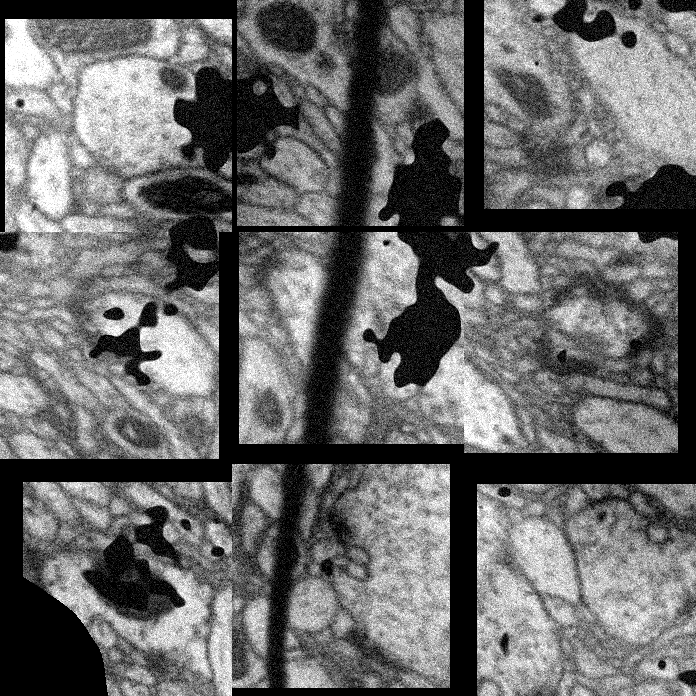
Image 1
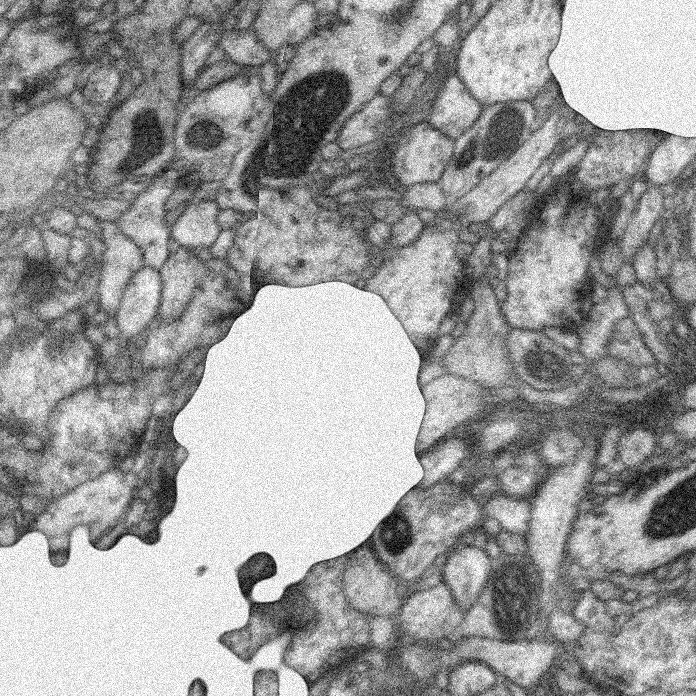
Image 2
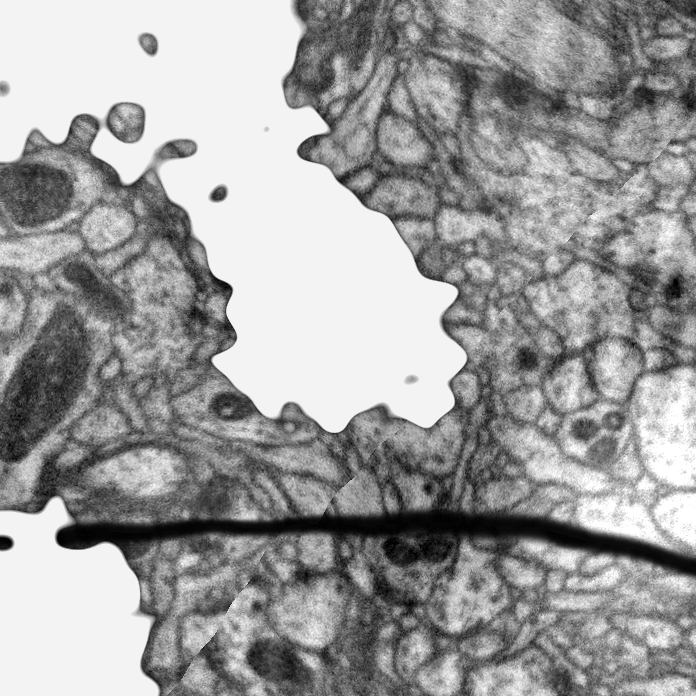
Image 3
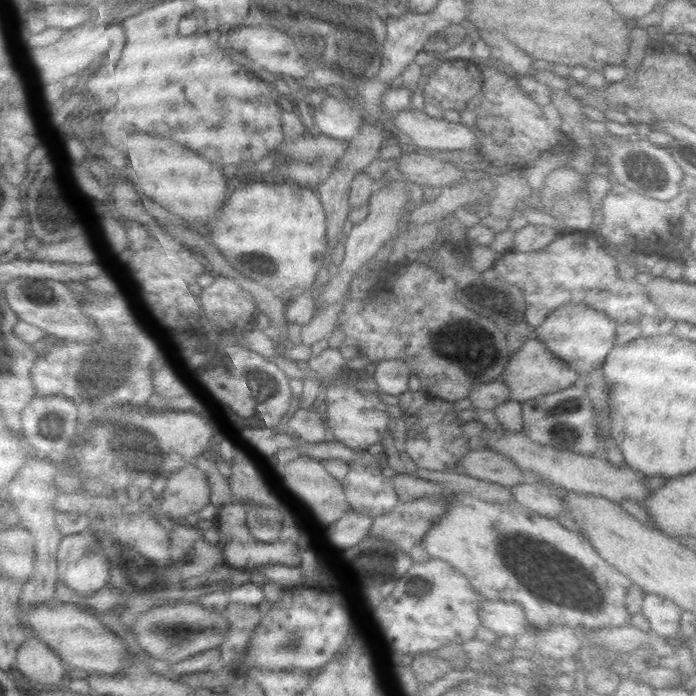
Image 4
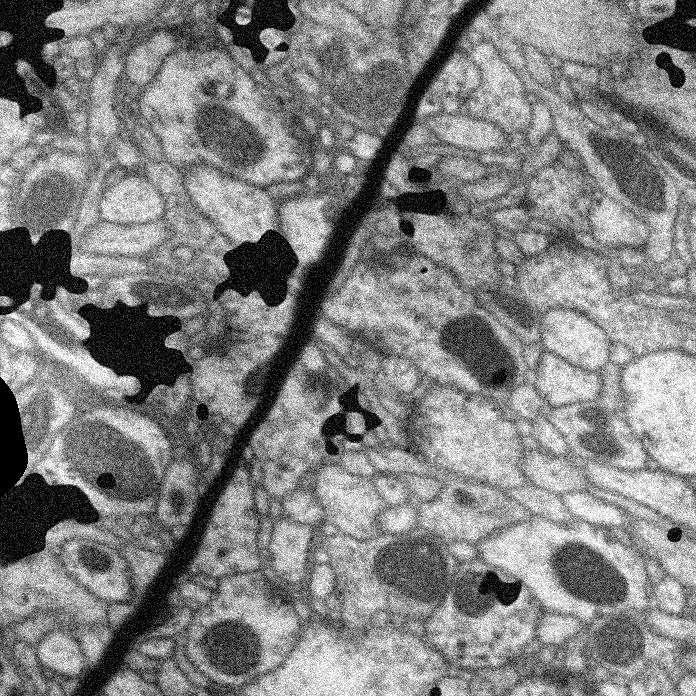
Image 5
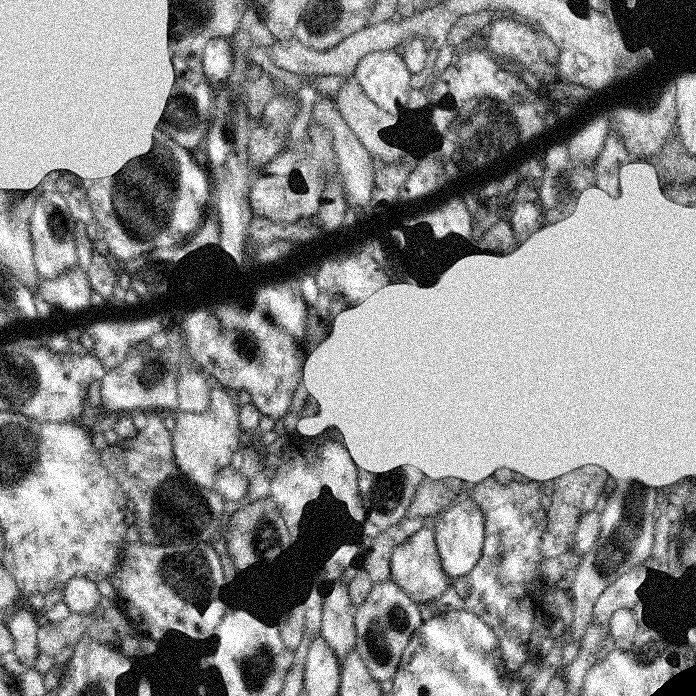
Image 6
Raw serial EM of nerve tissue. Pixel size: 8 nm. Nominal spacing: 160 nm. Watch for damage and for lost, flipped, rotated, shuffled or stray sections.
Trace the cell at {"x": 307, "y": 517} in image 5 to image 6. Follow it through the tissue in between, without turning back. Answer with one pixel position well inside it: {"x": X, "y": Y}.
{"x": 193, "y": 394}

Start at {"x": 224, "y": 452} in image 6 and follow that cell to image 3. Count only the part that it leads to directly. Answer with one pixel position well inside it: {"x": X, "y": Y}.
{"x": 361, "y": 503}

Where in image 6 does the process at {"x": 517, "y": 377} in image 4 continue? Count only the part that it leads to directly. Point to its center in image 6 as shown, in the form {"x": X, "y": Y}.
{"x": 414, "y": 567}

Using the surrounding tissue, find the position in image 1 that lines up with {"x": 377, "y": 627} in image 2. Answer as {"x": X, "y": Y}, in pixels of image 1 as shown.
{"x": 313, "y": 639}

